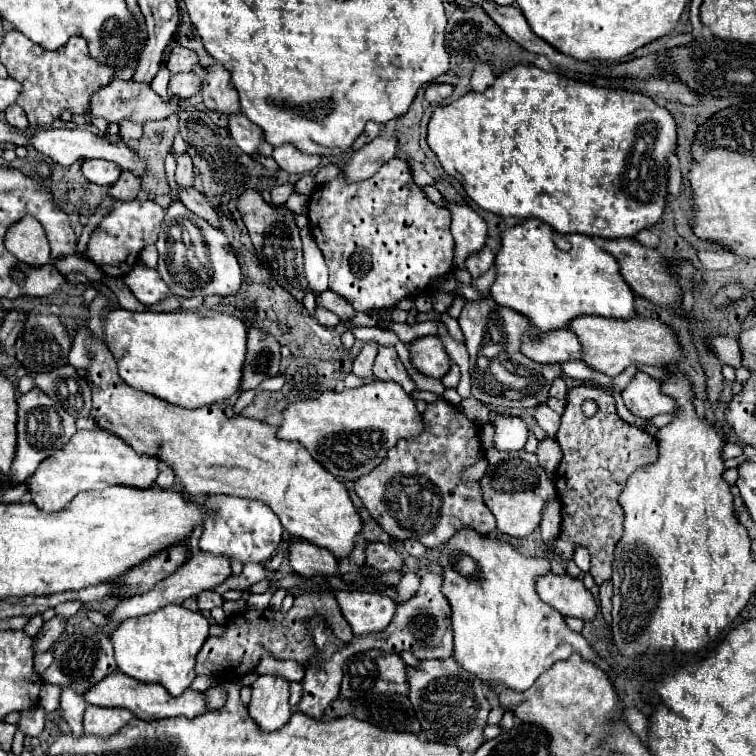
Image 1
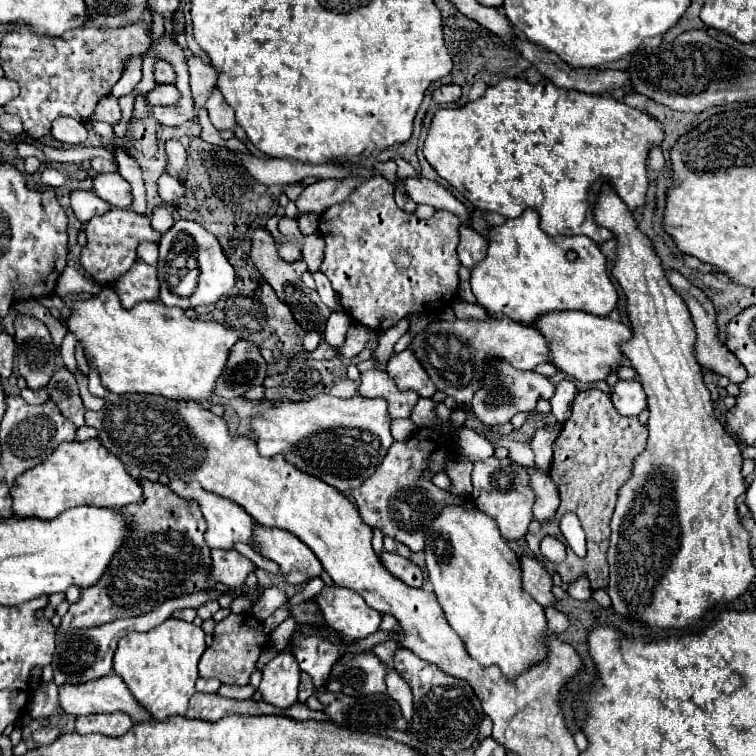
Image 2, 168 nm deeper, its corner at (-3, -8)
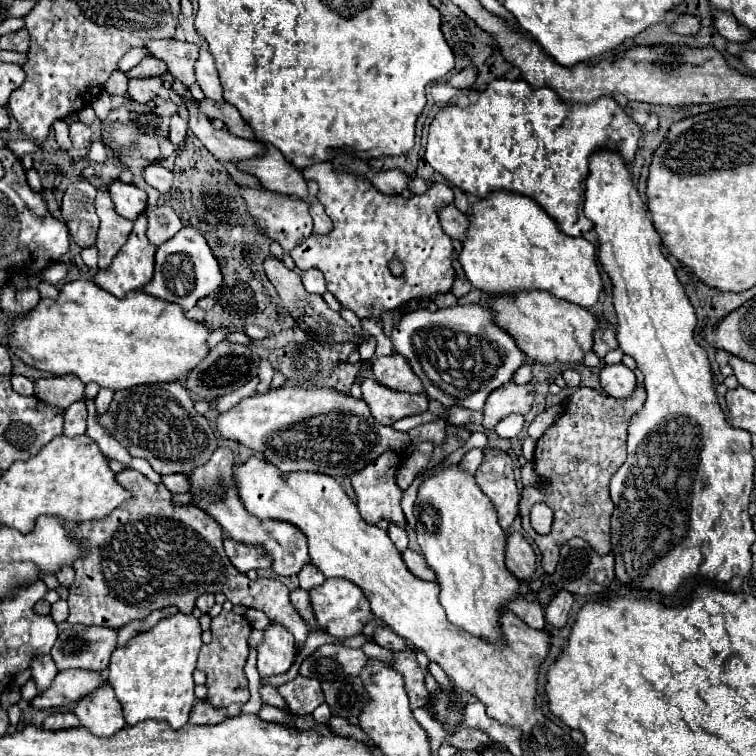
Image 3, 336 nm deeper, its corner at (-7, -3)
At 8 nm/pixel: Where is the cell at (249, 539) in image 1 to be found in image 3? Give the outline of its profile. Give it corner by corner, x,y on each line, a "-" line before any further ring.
164,475
162,483
172,491
172,493
186,493
188,491
188,481
182,481
182,475

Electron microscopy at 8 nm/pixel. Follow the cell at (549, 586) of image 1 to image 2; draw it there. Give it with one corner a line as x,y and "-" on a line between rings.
528,556
520,558
522,562
522,588
544,608
552,608
558,600
552,592
552,576
546,572
546,568

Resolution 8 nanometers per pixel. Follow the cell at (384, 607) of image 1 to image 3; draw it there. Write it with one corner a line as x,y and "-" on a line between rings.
326,579
322,585
312,587
308,595
318,627
332,637
354,637
368,621
372,621
372,611
368,611
368,601
364,599
364,593
360,591
360,587
346,579

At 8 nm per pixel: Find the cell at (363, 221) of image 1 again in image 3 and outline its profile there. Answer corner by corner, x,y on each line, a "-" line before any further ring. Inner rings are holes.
314,163
312,167
306,167
302,171
306,181
316,181
320,191
318,199
324,205
326,215
332,219
332,231
326,235
310,235
302,245
290,251
294,263
298,269
310,269
316,267
324,273
326,289
338,299
338,303
350,311
354,311
358,317
380,317
382,311
398,309
402,303
410,299
426,299
434,293
446,293
452,289
454,283
454,269
452,269
452,241
442,231
440,219
436,215
438,207
452,203
454,195
452,189
444,183
434,183
426,193
414,195
410,199
404,199
400,195
384,195
374,185
366,183
362,175
356,171
344,167
344,165
332,165
332,163
-
392,259
400,259
404,263
404,275
394,277
388,269
388,263

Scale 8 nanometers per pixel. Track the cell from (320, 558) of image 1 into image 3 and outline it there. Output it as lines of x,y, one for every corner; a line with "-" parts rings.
218,447
214,451
214,455
210,457
210,461
196,467
196,471
192,471
192,475
188,477
188,481
190,481
188,493
192,495
190,503
194,503
208,517
212,517
232,539
248,543
248,545
262,545
272,555
272,559
274,559
272,569
278,575
286,575
286,577
298,575
302,565
310,563
308,545
306,545
304,535
300,535
300,531
296,531
296,527
290,527
290,523
272,521
272,519
264,521
264,519
258,519
252,513
248,513
236,493
232,467
234,467
232,451
228,447

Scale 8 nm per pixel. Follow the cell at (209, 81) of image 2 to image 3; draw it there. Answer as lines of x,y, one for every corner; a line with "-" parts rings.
152,39
144,45
150,55
158,57
166,63
168,73
178,79
182,85
190,87
196,81
194,63
198,55
198,47
188,41
178,39

